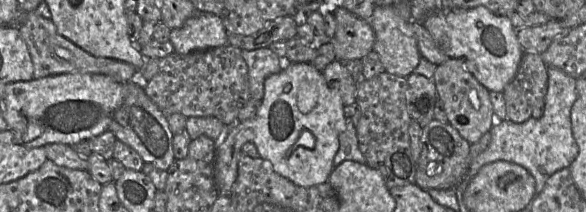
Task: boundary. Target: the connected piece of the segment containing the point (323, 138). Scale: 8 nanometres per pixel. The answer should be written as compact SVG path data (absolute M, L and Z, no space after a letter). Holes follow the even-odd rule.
M283 61L282 70L279 73L268 76L264 81L264 96L256 116L252 119L236 122L232 126L228 126L226 133L217 143L214 161L214 180L219 195L230 195L237 179L239 156L242 152L243 145L247 142L253 143L256 146L260 157L270 161L276 173L298 186L311 187L328 182L329 176L335 168L333 166L333 160L339 150L339 135L346 129L344 107L339 92L328 86L323 73L318 71L312 63L290 63ZM303 81L316 84L319 94L316 106L308 114L301 113L297 107L298 89ZM303 130L308 130L314 135L314 148L308 149L297 146L297 140Z

